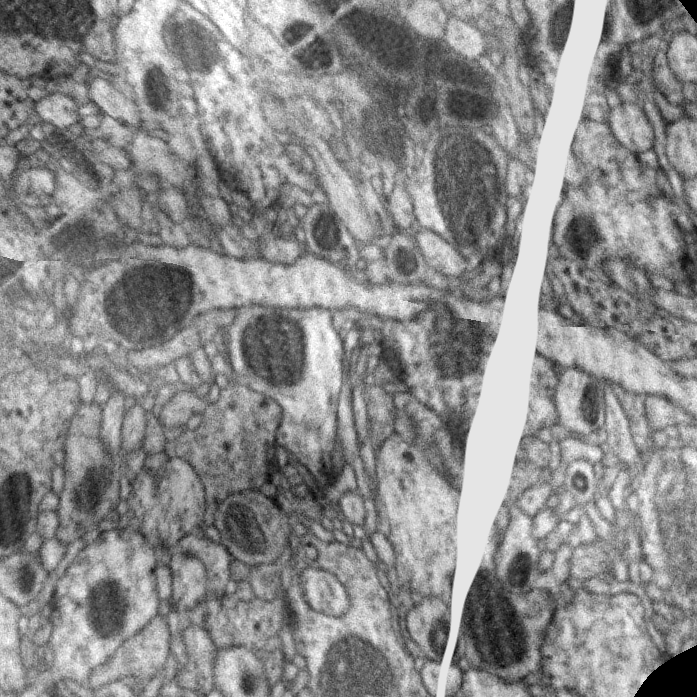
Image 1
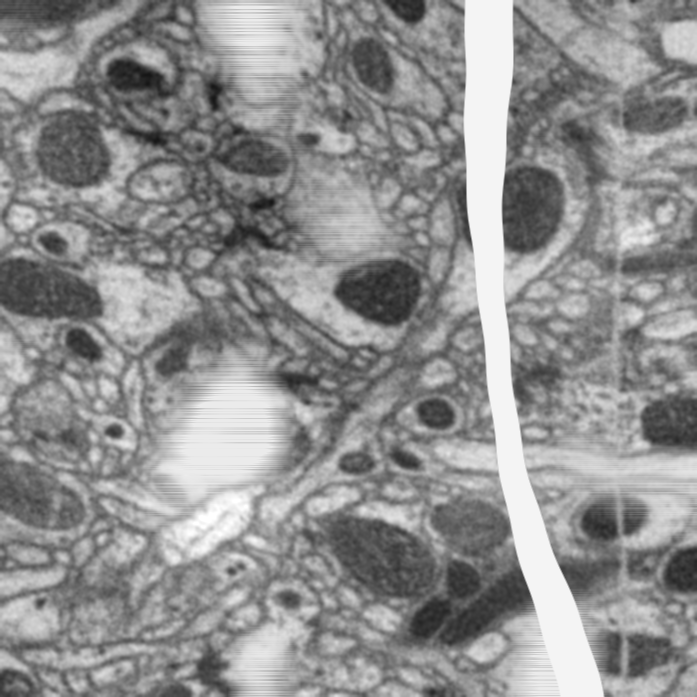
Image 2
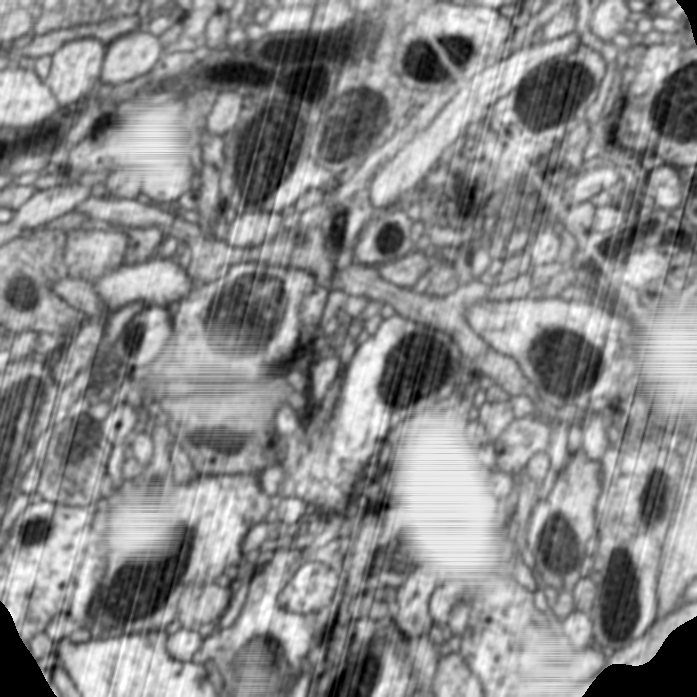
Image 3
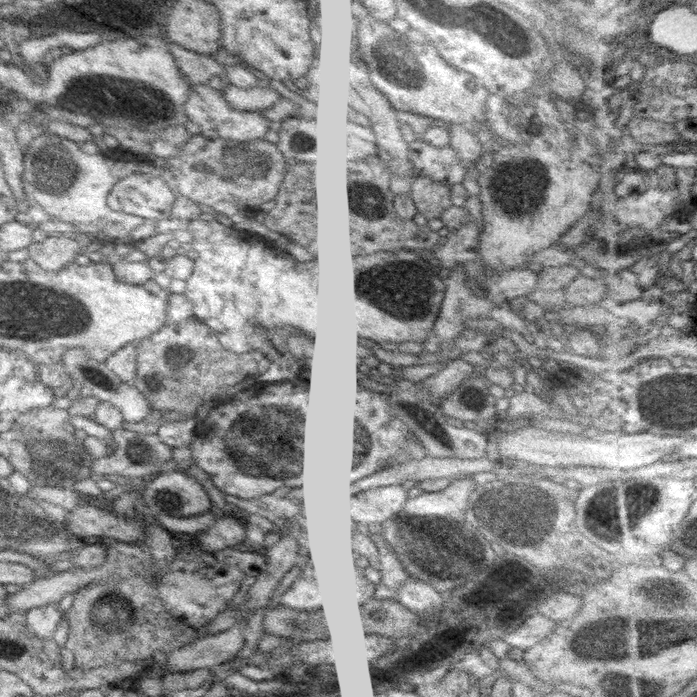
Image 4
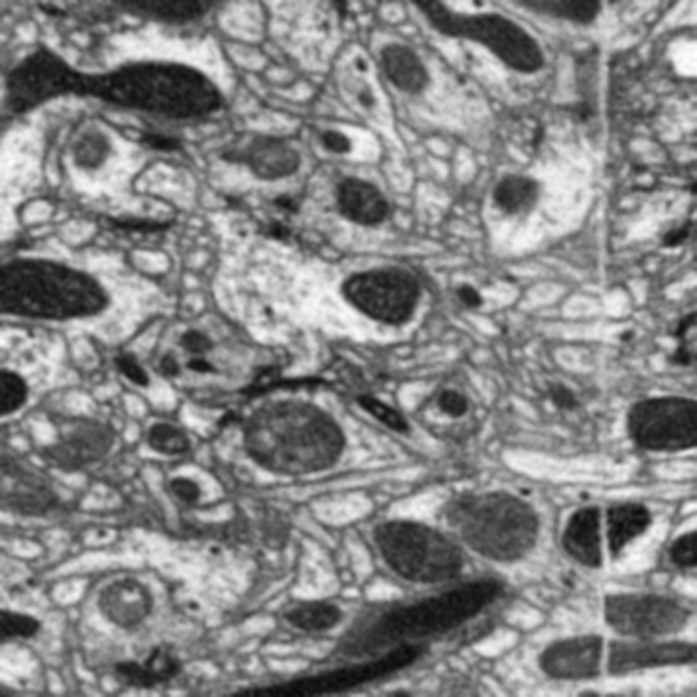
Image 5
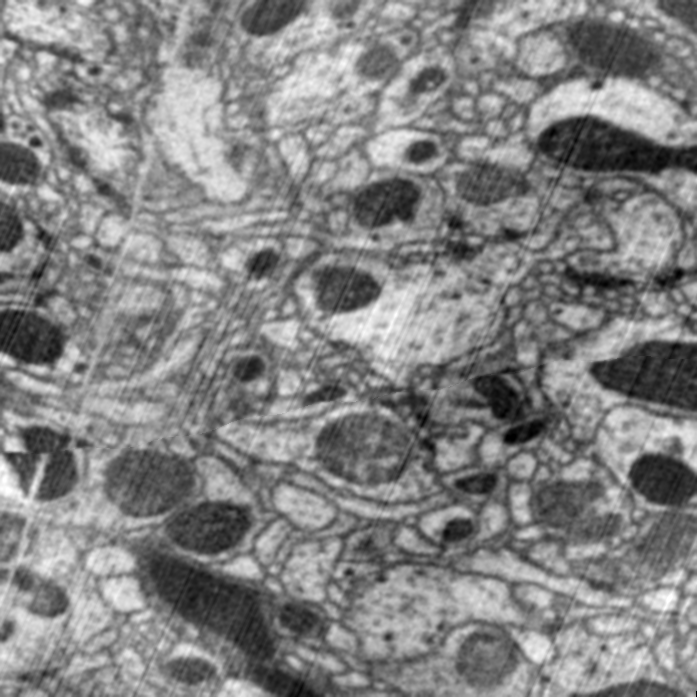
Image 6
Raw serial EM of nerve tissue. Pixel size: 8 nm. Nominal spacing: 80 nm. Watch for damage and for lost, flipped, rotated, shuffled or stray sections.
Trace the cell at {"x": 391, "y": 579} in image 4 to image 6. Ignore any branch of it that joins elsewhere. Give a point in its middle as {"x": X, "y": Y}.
{"x": 265, "y": 547}

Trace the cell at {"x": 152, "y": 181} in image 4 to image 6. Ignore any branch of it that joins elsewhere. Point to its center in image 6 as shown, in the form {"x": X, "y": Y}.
{"x": 427, "y": 313}

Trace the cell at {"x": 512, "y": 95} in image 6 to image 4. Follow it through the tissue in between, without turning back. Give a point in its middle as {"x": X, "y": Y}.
{"x": 197, "y": 69}

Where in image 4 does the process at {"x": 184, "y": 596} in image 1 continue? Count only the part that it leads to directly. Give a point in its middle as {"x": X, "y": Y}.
{"x": 256, "y": 100}

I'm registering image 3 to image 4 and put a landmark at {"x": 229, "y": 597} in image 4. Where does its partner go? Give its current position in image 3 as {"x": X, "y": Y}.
{"x": 112, "y": 228}

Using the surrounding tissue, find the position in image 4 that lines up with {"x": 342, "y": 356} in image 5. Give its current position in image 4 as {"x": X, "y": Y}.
{"x": 363, "y": 355}

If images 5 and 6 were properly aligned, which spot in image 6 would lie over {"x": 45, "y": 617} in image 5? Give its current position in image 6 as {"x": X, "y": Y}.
{"x": 560, "y": 687}

